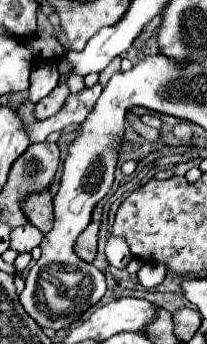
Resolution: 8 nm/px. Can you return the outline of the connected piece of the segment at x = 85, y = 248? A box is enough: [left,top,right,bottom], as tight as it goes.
[76,223,98,263]

